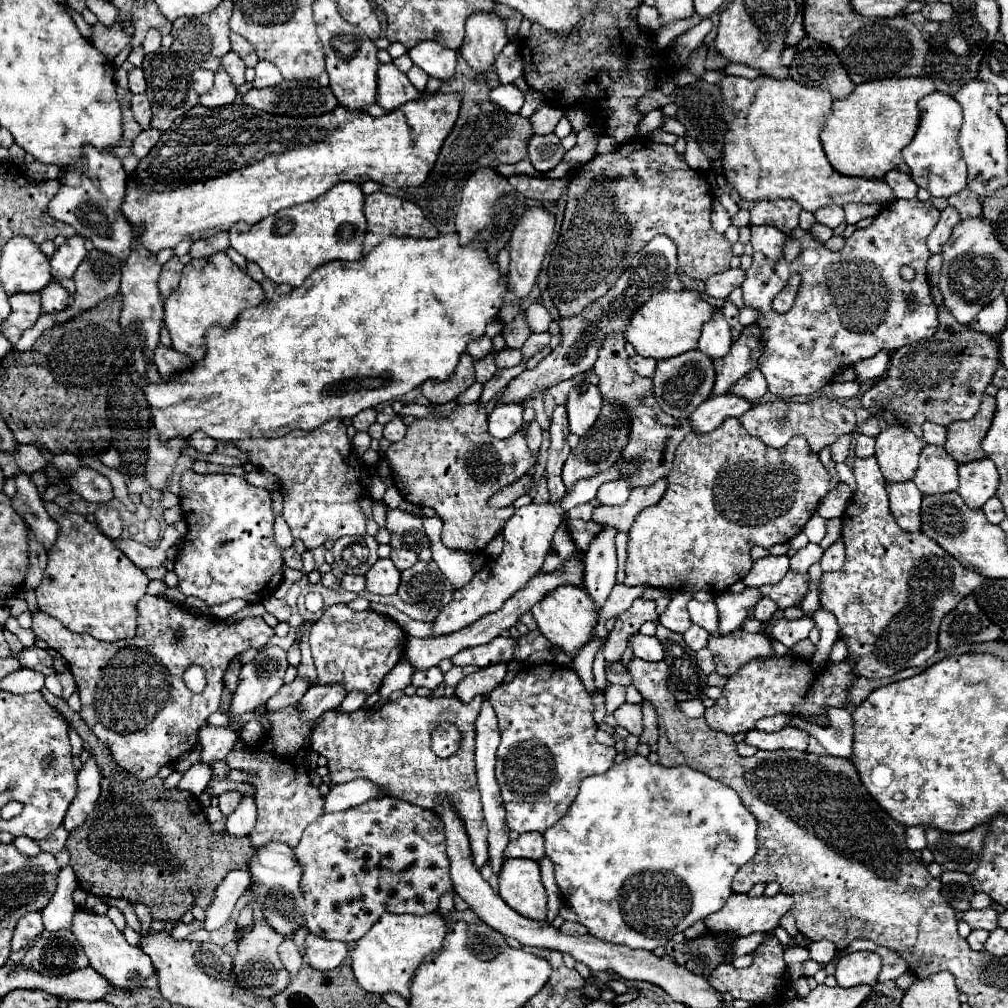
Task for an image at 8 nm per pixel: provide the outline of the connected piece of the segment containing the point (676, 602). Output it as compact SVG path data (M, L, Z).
M675 593L671 603L667 605L665 613L661 615L659 623L665 625L667 629L675 631L675 633L685 633L689 627L691 627L691 619L689 619L689 613L687 613L687 603L691 599L699 599L699 601L709 601L709 593Z

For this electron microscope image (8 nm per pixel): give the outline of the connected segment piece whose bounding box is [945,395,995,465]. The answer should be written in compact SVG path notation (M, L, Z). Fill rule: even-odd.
M983 395L979 413L969 421L955 421L947 427L947 443L945 451L959 463L971 463L985 459L985 451L981 449L981 441L993 421L995 399L991 395Z

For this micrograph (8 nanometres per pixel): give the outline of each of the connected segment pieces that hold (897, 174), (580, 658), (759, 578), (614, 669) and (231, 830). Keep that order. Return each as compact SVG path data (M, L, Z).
M893 169L893 171L889 171L887 175L885 175L885 181L893 187L897 199L916 198L919 187L915 185L915 181L911 179L909 173L901 173L901 171L895 171L895 169Z
M593 635L593 637L577 651L577 655L573 657L573 663L575 663L573 671L579 673L579 677L581 677L581 681L585 683L585 688L590 695L594 695L597 692L592 668L597 651L603 649L603 647L605 647L605 641L599 639L597 635Z
M769 555L763 557L759 561L755 561L755 565L751 567L751 571L745 575L743 583L745 585L769 585L769 583L777 583L785 577L785 573L789 571L789 557L781 555Z
M607 665L607 681L627 687L631 683L631 675L623 665Z
M243 797L243 801L239 803L239 807L235 809L235 813L231 813L227 817L225 829L229 835L235 837L247 837L253 827L257 823L257 809L255 809L255 801L253 797Z

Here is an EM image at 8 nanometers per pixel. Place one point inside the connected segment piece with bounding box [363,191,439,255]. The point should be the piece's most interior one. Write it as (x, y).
(386, 214)

